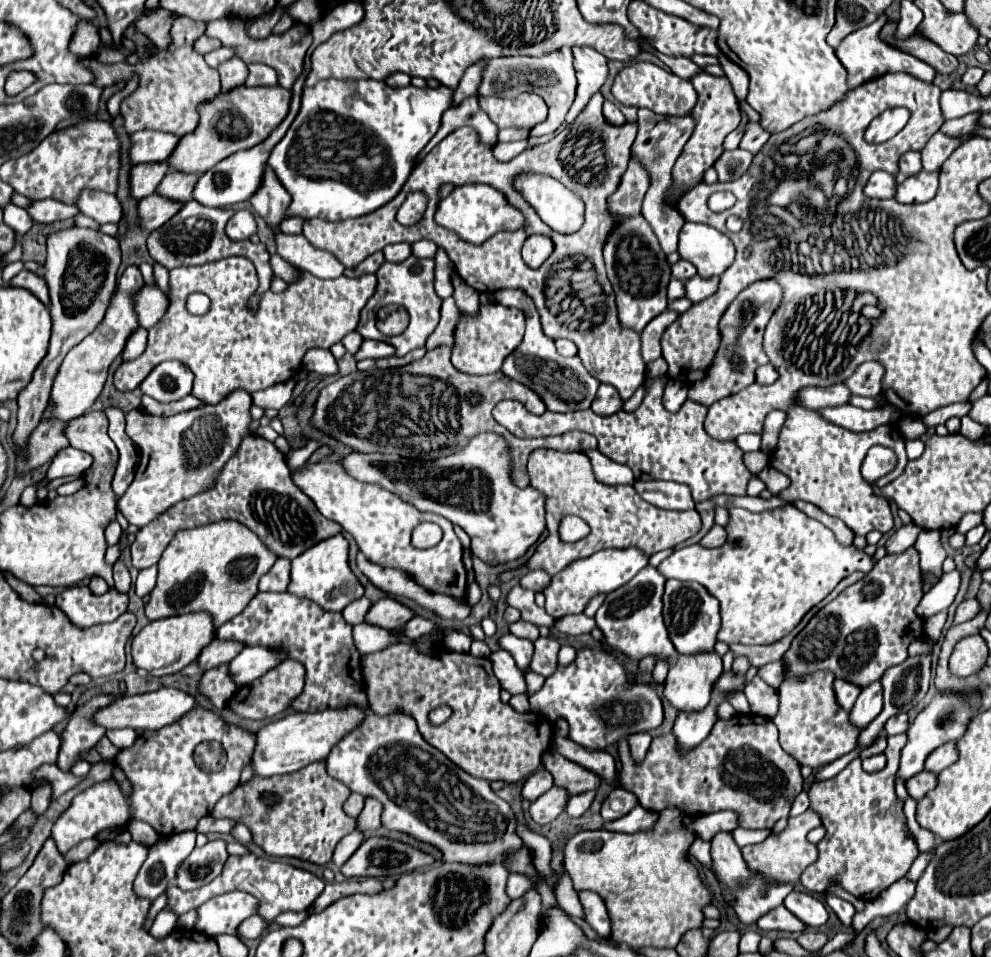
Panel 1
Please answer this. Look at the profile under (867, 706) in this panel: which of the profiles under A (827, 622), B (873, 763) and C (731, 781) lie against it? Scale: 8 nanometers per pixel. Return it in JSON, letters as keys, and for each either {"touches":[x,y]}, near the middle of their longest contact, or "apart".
{"A":{"touches":[870,684]},"B":"apart","C":"apart"}

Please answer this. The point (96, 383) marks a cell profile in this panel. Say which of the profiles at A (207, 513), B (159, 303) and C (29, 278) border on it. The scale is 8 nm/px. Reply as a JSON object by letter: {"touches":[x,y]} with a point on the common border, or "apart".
{"A":"apart","B":{"touches":[133,304]},"C":"apart"}

